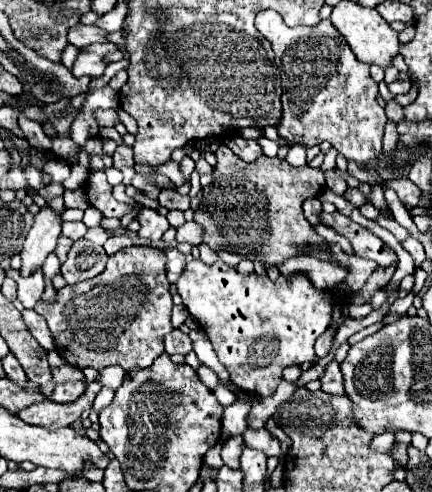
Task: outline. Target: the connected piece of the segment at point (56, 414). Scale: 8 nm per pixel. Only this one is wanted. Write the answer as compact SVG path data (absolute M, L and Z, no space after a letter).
M93 380L93 382L89 382L87 390L75 402L61 406L51 400L39 400L39 402L31 404L29 408L21 410L17 416L27 424L37 424L37 426L43 426L49 430L65 428L65 426L71 426L75 420L79 420L81 412L91 410L93 400L99 394L99 390L101 390L101 384L97 380Z

